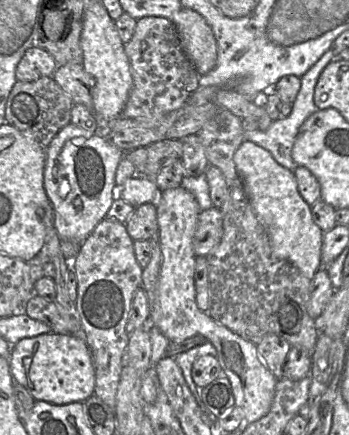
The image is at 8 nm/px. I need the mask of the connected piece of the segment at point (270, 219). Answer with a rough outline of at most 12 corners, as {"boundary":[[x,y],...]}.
{"boundary":[[249,140],[233,160],[273,255],[312,280],[324,232],[294,172]]}

